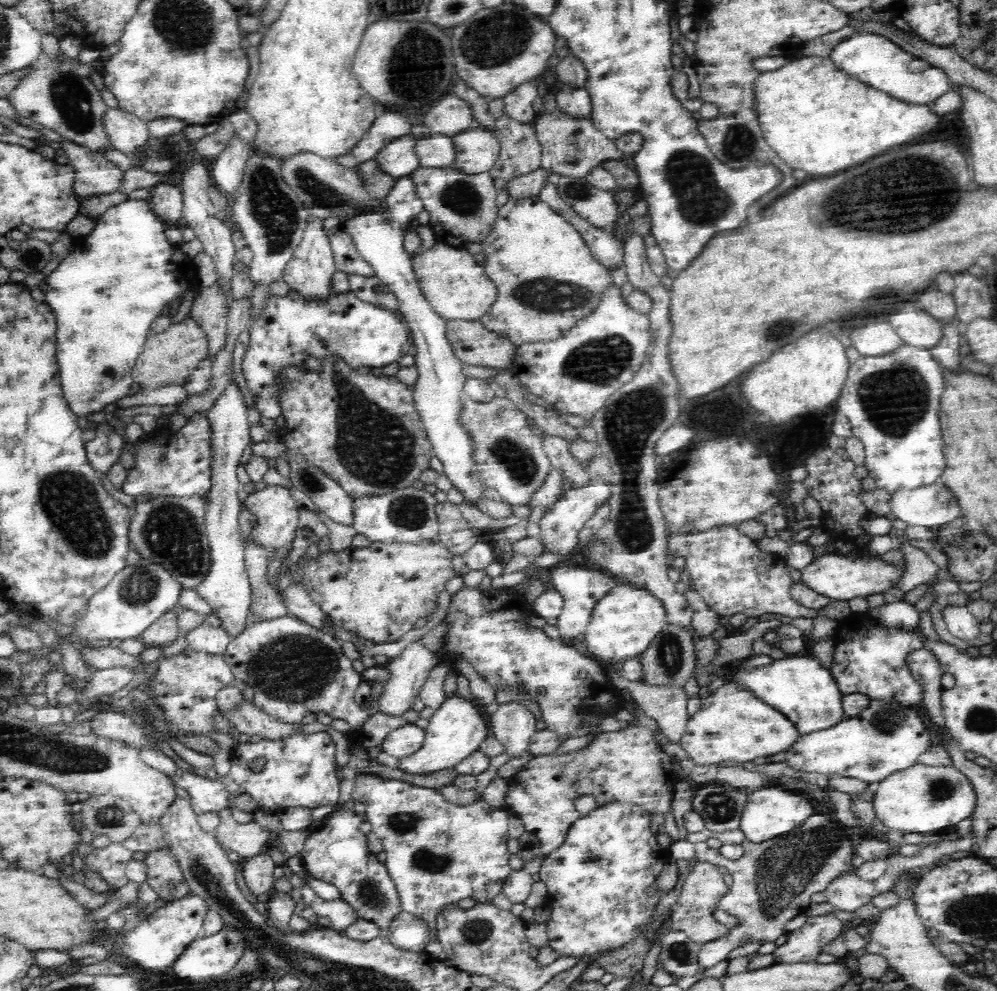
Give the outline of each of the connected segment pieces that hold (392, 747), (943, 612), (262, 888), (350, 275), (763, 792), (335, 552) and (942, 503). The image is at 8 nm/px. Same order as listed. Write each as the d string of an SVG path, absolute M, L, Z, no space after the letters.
M402 724L386 735L381 751L398 759L404 758L421 747L424 737L425 730L418 728L416 724Z
M947 604L940 608L940 616L948 632L953 637L968 641L980 635L980 623L968 610L967 606Z
M269 847L244 861L243 876L251 892L256 896L258 894L273 890L274 877L272 874L274 868L278 865L273 859Z
M346 271L346 278L349 282L349 291L353 292L360 300L373 304L378 308L388 309L406 329L408 337L410 353L418 358L418 345L416 345L416 337L414 337L414 331L412 331L412 325L410 321L402 315L402 309L400 309L400 301L396 298L393 292L388 290L388 287L377 276L366 278L360 276L354 272Z
M764 786L747 795L740 829L744 832L745 838L752 842L768 842L774 837L792 832L813 814L814 803L802 794Z
M426 536L413 542L389 541L370 542L368 546L352 546L341 549L319 550L316 556L302 554L290 568L290 585L300 586L308 598L322 610L329 619L358 638L370 640L374 645L400 640L408 631L415 628L425 613L436 608L436 600L445 584L456 576L451 567L453 554L438 538Z
M940 481L891 492L889 507L894 518L910 526L936 528L963 516L958 497Z

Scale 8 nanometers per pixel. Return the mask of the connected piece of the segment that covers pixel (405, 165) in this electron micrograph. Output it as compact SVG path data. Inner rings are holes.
M410 134L398 136L380 148L372 160L387 176L399 179L407 177L412 170L420 167L413 151L414 142L415 137Z

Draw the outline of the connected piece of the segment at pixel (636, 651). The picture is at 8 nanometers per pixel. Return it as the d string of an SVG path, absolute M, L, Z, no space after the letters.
M629 584L614 588L596 606L582 640L589 655L596 657L606 667L639 657L650 647L654 638L667 624L664 606L649 591L638 589Z

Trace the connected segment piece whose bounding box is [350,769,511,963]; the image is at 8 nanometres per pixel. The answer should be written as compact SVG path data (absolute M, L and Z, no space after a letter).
M356 771L352 778L350 798L356 804L362 804L365 810L364 820L370 824L386 852L388 876L392 879L402 910L423 920L430 931L432 940L424 951L438 962L445 963L447 954L436 939L435 918L446 906L454 905L458 900L472 897L480 902L490 902L491 898L501 891L505 878L511 871L508 865L510 852L506 849L508 839L508 812L496 810L481 798L467 805L456 805L448 802L437 790L422 788L415 784L390 779L372 771Z

